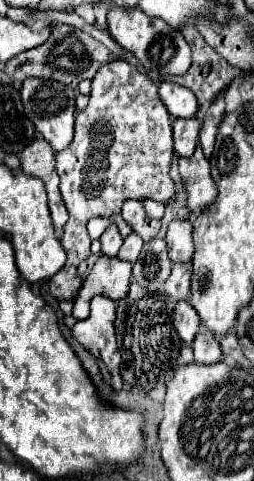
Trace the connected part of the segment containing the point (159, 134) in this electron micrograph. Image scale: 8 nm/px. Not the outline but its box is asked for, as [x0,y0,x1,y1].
[50,59,174,301]

